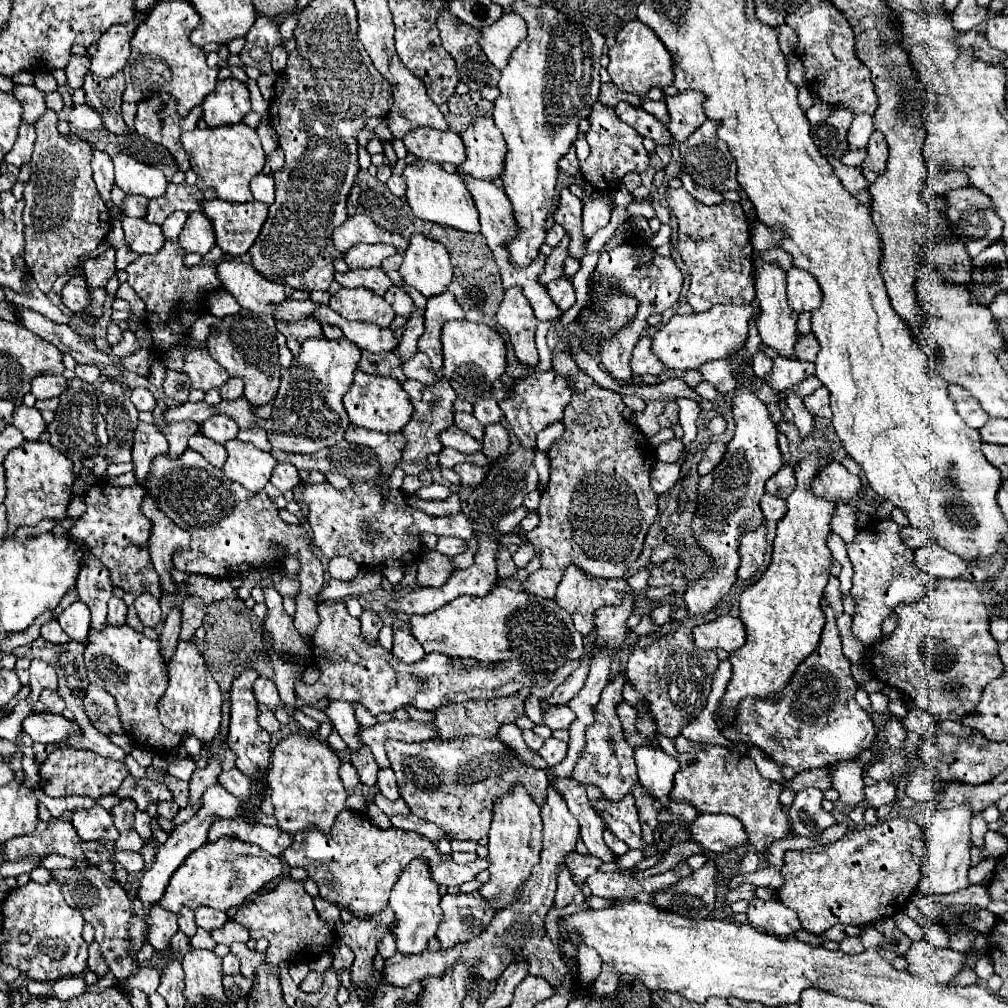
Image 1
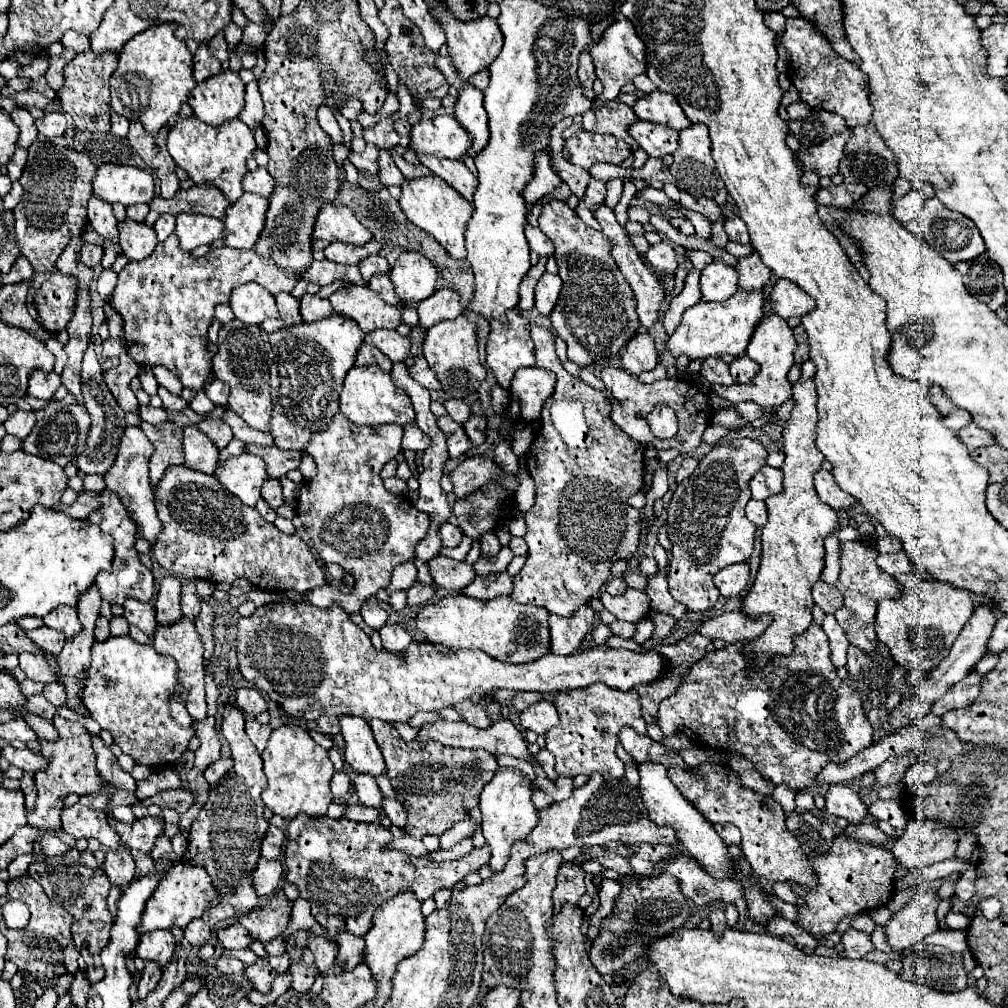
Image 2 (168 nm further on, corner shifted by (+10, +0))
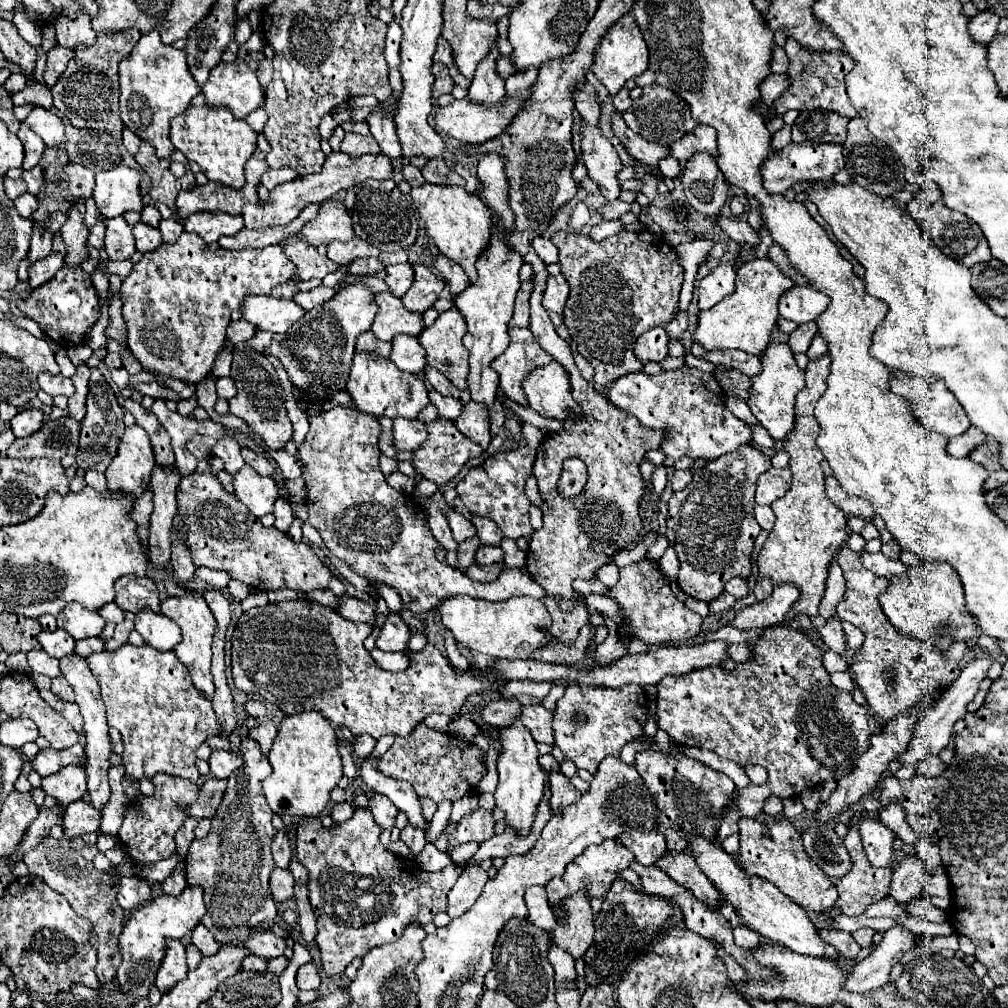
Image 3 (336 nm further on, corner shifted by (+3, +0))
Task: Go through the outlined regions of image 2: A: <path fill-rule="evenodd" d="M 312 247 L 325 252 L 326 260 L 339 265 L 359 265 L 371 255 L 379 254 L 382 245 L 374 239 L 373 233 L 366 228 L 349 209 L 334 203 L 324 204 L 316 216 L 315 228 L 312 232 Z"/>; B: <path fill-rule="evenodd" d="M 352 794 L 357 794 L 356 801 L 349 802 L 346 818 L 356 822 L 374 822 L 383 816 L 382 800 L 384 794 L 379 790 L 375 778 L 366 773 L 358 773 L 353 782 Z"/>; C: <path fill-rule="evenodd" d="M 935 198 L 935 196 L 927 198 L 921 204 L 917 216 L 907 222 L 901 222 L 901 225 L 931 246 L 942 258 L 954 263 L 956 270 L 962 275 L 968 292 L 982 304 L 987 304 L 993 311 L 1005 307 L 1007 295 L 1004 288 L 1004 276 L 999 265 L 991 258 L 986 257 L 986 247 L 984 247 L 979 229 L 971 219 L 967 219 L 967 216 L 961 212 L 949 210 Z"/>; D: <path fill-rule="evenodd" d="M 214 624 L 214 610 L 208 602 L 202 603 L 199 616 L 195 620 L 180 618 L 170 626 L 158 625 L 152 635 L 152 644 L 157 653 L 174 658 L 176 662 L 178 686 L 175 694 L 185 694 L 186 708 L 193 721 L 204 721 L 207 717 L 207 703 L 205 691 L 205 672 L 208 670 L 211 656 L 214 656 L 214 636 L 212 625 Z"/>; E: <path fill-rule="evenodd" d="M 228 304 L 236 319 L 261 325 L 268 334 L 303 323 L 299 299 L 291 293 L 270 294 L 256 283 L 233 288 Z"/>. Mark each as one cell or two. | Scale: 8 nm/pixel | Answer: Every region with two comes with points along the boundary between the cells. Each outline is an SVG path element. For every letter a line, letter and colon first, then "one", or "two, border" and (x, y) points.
A: two, border (373, 239), (362, 245), (335, 240), (323, 250)
B: two, border (356, 801), (364, 806), (381, 809)
C: two, border (985, 253), (980, 253), (972, 261), (959, 261), (956, 265)
D: two, border (194, 620), (196, 633), (203, 645), (203, 661), (207, 664)
E: two, border (275, 295), (275, 307), (278, 315), (274, 318), (268, 318), (259, 324)

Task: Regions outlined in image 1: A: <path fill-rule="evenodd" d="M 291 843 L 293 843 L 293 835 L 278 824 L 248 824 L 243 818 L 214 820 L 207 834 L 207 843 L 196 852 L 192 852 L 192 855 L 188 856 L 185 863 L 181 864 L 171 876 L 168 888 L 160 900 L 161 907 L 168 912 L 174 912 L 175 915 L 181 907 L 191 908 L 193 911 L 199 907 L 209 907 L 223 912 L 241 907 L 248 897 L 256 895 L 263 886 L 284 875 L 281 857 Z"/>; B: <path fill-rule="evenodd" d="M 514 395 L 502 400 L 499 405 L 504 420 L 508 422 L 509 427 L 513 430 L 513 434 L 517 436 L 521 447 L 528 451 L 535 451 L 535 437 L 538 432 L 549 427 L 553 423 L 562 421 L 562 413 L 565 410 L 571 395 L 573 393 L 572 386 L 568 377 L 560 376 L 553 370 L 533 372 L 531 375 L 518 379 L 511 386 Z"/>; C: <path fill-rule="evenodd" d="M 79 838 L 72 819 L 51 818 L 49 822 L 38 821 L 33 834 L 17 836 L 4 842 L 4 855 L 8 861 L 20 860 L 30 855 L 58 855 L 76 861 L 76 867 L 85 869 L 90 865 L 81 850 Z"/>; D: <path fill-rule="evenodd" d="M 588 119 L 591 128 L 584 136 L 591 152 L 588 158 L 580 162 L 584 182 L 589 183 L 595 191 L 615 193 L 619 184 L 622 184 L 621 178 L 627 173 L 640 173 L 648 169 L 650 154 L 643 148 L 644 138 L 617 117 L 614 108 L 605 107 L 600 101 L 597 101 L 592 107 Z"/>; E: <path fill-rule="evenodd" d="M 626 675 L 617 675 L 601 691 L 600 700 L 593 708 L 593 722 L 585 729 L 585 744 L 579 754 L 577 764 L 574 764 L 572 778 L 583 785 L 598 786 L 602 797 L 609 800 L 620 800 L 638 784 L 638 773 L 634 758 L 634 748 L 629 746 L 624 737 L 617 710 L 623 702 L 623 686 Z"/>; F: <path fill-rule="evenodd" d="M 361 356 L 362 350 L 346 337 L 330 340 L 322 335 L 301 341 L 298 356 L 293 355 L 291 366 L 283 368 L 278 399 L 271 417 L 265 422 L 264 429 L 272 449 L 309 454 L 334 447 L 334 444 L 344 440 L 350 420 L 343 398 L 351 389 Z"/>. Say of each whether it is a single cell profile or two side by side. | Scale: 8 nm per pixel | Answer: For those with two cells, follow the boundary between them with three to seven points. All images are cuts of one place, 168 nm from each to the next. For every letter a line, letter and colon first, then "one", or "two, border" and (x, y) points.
A: two, border (207, 843), (222, 835), (232, 835), (280, 858)
B: one
C: one
D: one
E: one
F: one

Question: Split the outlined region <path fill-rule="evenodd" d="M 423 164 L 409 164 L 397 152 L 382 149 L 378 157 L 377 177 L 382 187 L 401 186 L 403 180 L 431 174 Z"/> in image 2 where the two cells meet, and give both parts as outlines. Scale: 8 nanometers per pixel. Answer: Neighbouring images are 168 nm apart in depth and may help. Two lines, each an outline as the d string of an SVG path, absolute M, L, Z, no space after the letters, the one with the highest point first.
M382 149L378 157L378 172L377 175L382 187L389 188L390 186L401 186L404 178L399 168L397 168L394 157L391 151Z
M391 151L392 157L394 157L394 162L399 168L399 171L403 174L406 179L419 178L420 176L425 176L431 174L427 167L423 167L423 164L409 164L403 156L399 156L397 152Z

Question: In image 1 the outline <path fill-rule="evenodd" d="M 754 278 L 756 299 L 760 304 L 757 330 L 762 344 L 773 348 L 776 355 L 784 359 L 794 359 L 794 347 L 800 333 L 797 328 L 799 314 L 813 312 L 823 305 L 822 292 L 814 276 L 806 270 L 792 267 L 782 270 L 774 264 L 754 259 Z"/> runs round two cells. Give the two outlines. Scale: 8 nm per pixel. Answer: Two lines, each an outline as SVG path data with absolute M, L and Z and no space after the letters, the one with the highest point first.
M754 259L754 278L756 299L760 304L757 318L757 330L762 344L773 348L776 355L784 359L794 359L794 347L800 333L797 328L799 313L790 308L786 291L786 270L779 269L774 264Z
M795 267L786 270L786 291L790 308L799 314L813 312L823 305L819 284L806 270Z

